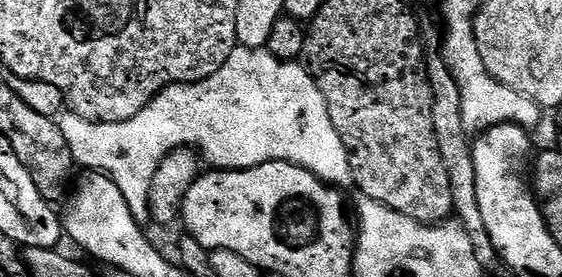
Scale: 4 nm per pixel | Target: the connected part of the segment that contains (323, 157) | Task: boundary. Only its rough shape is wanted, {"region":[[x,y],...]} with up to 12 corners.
{"region":[[234,48],[135,118],[59,123],[135,217],[176,148],[282,160],[330,186],[349,152],[304,63]]}

